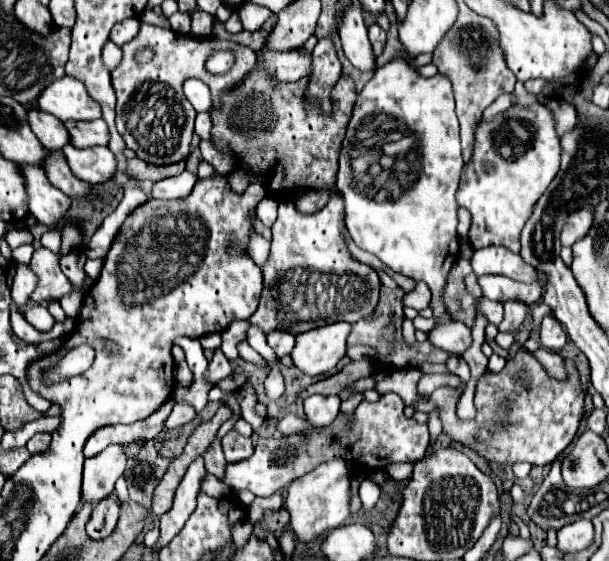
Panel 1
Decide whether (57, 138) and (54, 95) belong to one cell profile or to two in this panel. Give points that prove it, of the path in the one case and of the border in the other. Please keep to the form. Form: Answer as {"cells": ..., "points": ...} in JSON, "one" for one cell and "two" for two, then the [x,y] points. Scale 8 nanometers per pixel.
{"cells":"two","points":[[39,108],[39,110],[50,113],[50,115],[54,115],[54,117],[64,122]]}

